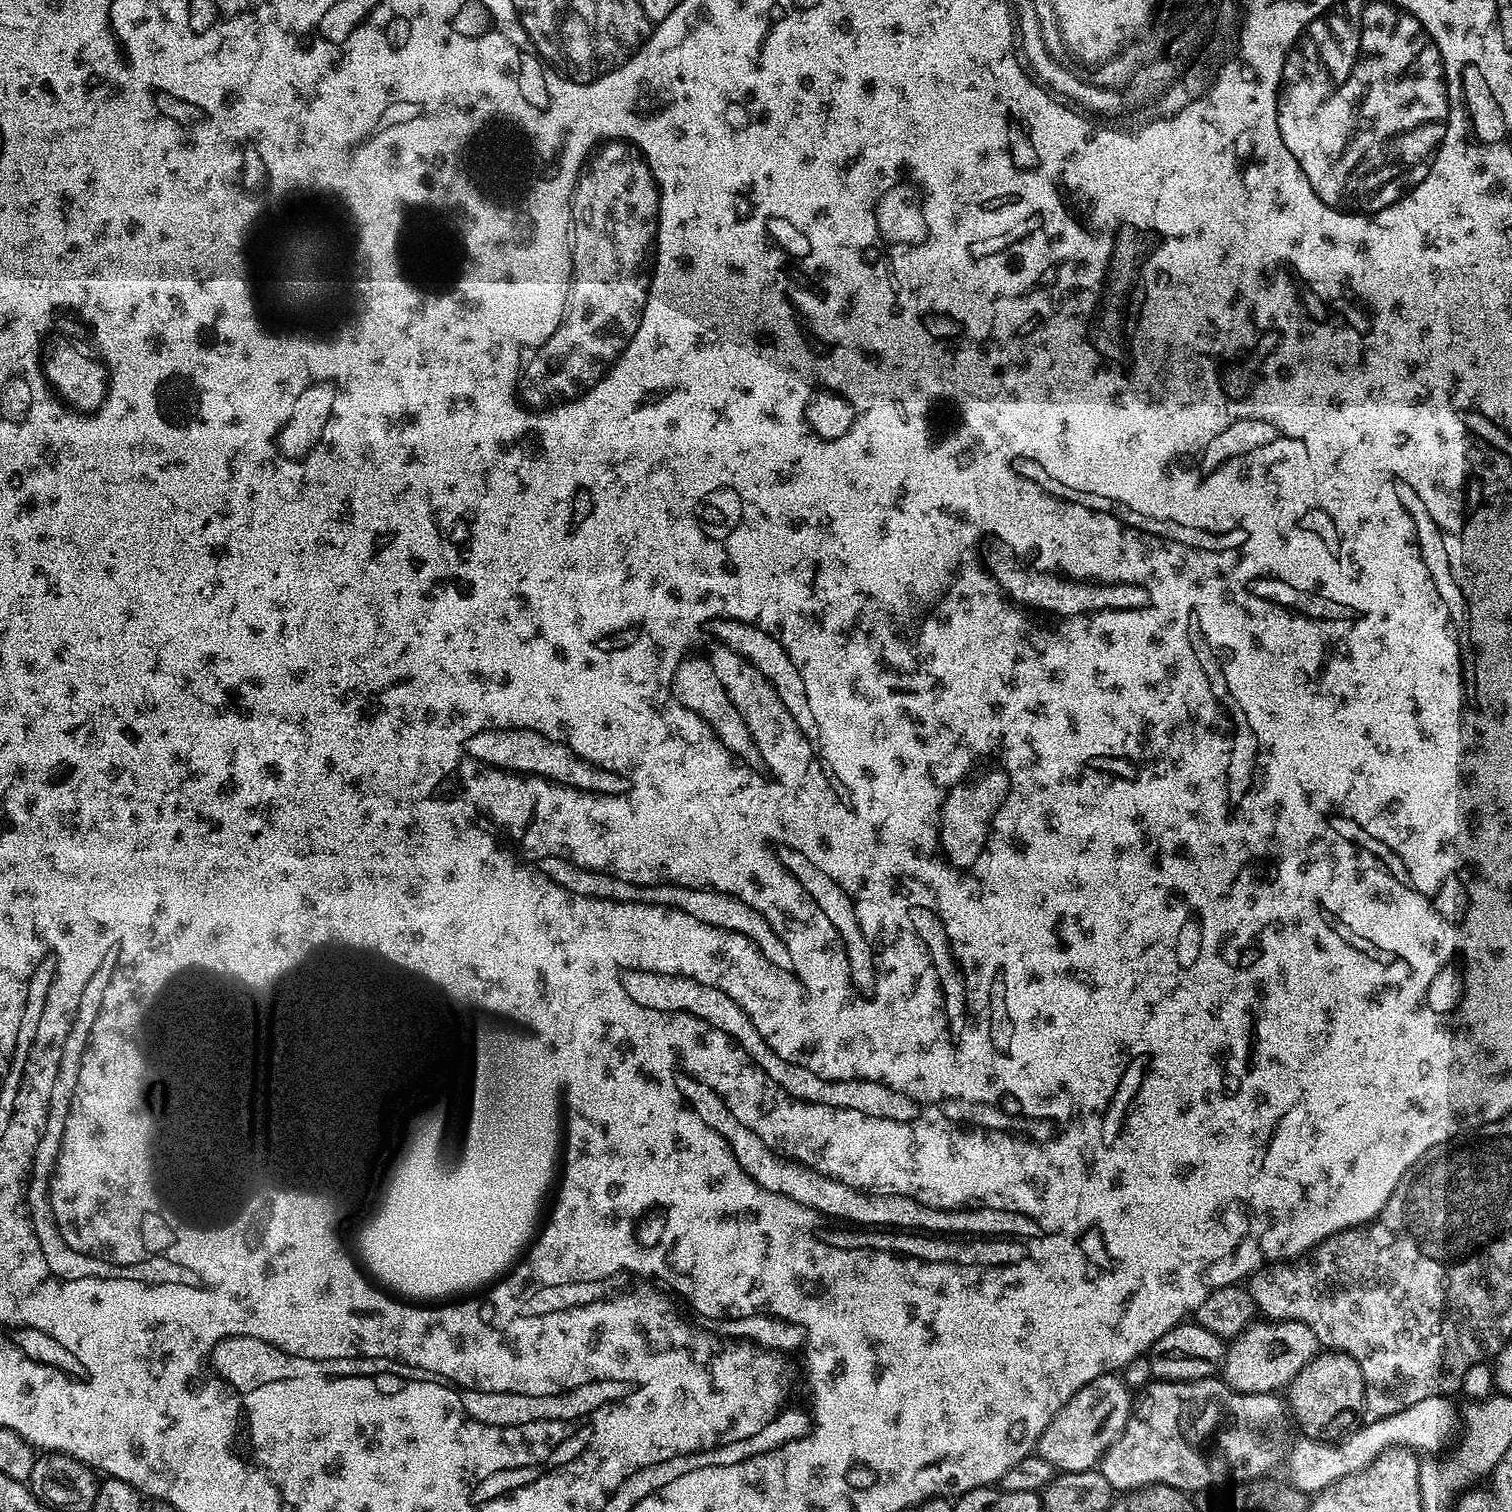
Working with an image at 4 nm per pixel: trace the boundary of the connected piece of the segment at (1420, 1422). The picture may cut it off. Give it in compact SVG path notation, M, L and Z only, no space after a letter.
M1435 1396L1434 1398L1422 1398L1422 1402L1414 1402L1414 1406L1410 1406L1406 1410L1402 1410L1398 1414L1390 1414L1386 1418L1378 1418L1377 1420L1368 1420L1365 1428L1360 1428L1357 1432L1352 1432L1340 1445L1323 1444L1325 1441L1320 1438L1300 1438L1300 1441L1292 1448L1292 1453L1287 1453L1286 1464L1288 1460L1289 1472L1286 1473L1287 1479L1293 1488L1297 1488L1299 1492L1305 1494L1315 1494L1321 1492L1323 1488L1329 1488L1334 1482L1338 1482L1342 1478L1346 1478L1350 1474L1354 1474L1358 1470L1362 1470L1370 1462L1374 1462L1374 1458L1378 1458L1378 1454L1382 1454L1387 1448L1411 1448L1420 1454L1436 1454L1440 1447L1447 1442L1452 1436L1452 1431L1458 1428L1458 1408L1452 1405L1453 1401L1446 1396Z

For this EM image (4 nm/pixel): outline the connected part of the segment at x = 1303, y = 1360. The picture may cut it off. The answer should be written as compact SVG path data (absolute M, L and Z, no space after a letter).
M1257 1319L1227 1345L1222 1365L1222 1379L1235 1392L1279 1393L1287 1389L1300 1371L1318 1355L1314 1330L1297 1320Z

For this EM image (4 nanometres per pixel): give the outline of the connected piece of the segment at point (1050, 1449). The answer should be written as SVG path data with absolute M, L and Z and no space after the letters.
M1109 1374L1094 1378L1078 1394L1054 1414L1054 1418L1035 1444L1040 1459L1050 1462L1057 1473L1087 1472L1095 1469L1098 1457L1109 1443L1119 1436L1126 1426L1128 1414L1132 1411L1133 1397L1119 1375Z

